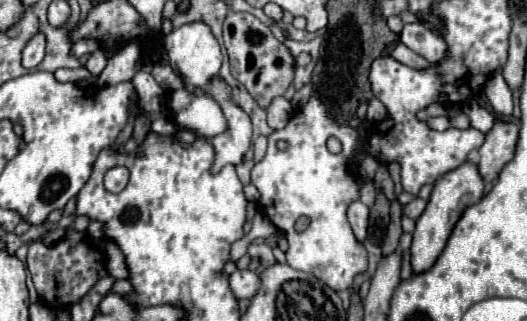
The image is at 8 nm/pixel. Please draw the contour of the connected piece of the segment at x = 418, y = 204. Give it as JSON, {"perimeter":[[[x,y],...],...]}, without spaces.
{"perimeter":[[[416,197],[416,199],[410,201],[408,205],[404,205],[404,215],[412,217],[412,219],[418,219],[418,217],[422,215],[424,209],[426,209],[426,201],[420,199],[420,197]]]}

